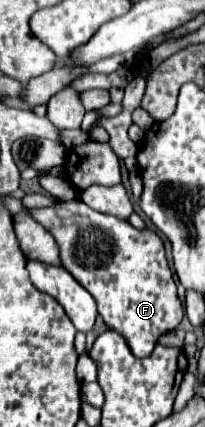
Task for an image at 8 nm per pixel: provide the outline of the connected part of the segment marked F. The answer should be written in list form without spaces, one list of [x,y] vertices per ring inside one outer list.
[[[81,199],[75,201],[57,201],[49,209],[29,211],[43,227],[51,231],[59,245],[61,265],[93,295],[97,301],[97,313],[101,315],[107,329],[117,331],[129,345],[135,357],[147,357],[155,349],[157,339],[163,333],[175,329],[183,319],[183,305],[177,297],[177,287],[173,281],[173,273],[165,259],[165,245],[155,231],[139,231],[127,221],[121,221],[113,215],[99,213],[91,209]]]

